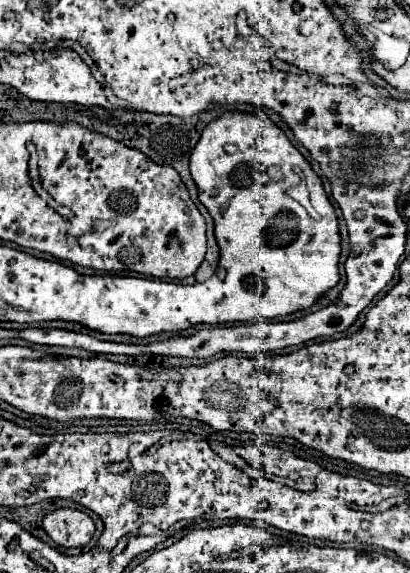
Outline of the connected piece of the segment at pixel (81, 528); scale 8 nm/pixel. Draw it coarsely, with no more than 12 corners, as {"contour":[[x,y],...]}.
{"contour":[[58,508],[42,528],[66,548],[86,546],[94,536],[88,514]]}

